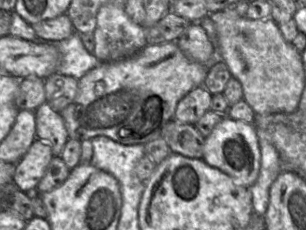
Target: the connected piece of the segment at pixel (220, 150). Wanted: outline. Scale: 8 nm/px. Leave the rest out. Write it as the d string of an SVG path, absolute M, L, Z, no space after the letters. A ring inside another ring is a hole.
M223 118L205 138L202 160L227 174L234 181L250 188L260 172L261 152L256 128L253 124Z

